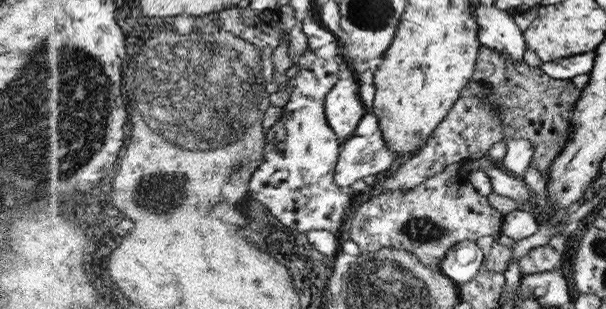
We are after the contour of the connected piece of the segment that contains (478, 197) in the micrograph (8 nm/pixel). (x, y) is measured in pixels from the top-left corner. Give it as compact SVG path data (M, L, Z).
M461 162L453 163L409 191L389 191L371 197L356 209L349 227L349 239L357 243L362 253L373 253L383 247L405 248L421 262L431 263L434 259L442 259L456 243L465 240L476 242L479 237L497 235L501 231L503 213L487 202L487 196L477 191L468 173L461 169Z

